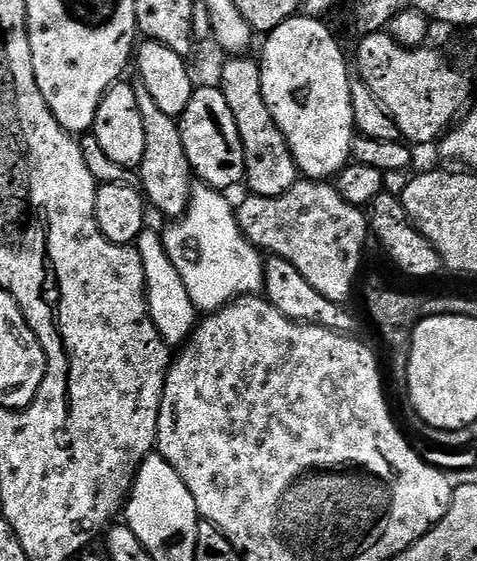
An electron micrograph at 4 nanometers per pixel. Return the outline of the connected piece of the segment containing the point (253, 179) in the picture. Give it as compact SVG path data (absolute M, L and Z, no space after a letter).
M227 58L221 88L228 106L232 108L232 117L236 117L240 141L244 141L245 186L251 195L275 199L280 197L280 193L288 193L288 189L299 182L300 172L284 133L280 133L276 121L272 121L272 113L268 113L268 105L264 105L264 89L260 85L261 62L257 58L250 58Z

